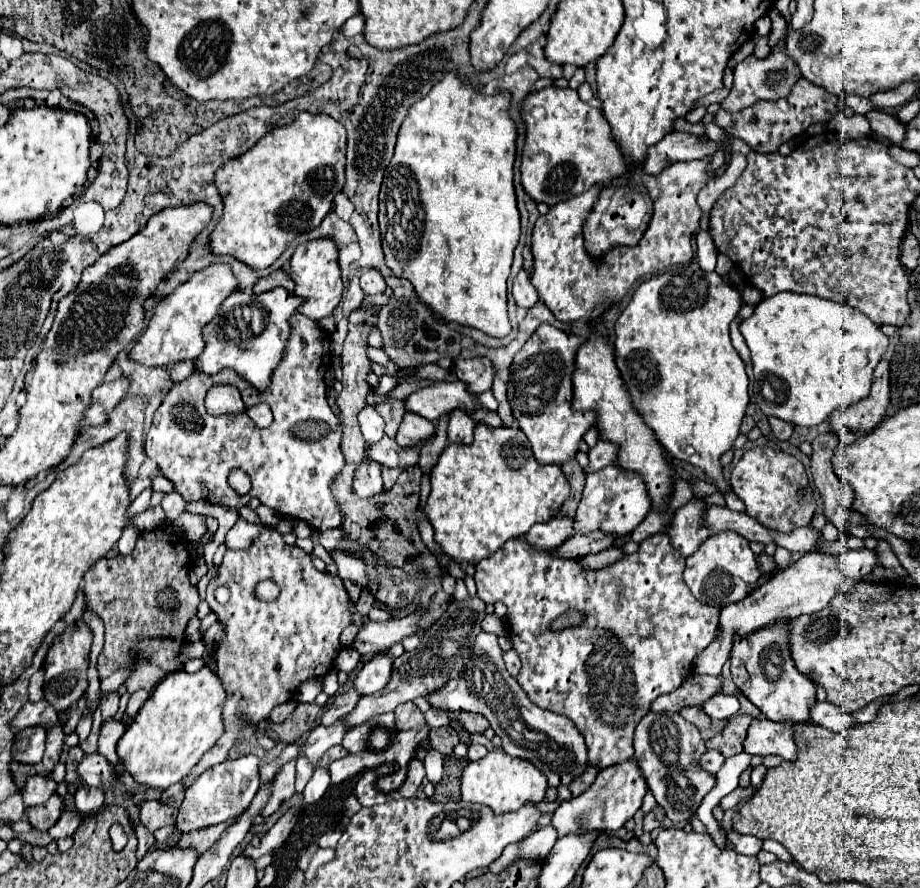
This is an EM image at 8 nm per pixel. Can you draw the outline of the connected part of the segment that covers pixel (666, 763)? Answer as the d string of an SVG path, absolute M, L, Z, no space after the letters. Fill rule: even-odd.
M647 712L635 730L635 760L653 792L657 804L649 814L645 814L643 830L651 832L659 828L667 818L673 824L685 824L699 808L703 796L715 786L715 776L707 774L699 766L699 756L705 752L705 742L699 730L687 722L679 712Z

